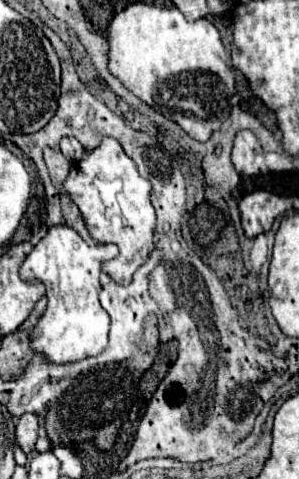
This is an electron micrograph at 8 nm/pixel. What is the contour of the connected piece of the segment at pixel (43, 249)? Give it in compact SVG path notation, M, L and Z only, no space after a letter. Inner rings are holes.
M55 225L33 247L21 265L21 277L25 281L41 281L47 289L47 311L31 333L31 349L45 357L49 363L75 363L85 357L99 355L107 347L109 315L99 303L99 275L101 265L117 257L115 245L89 247L75 229L67 225Z

